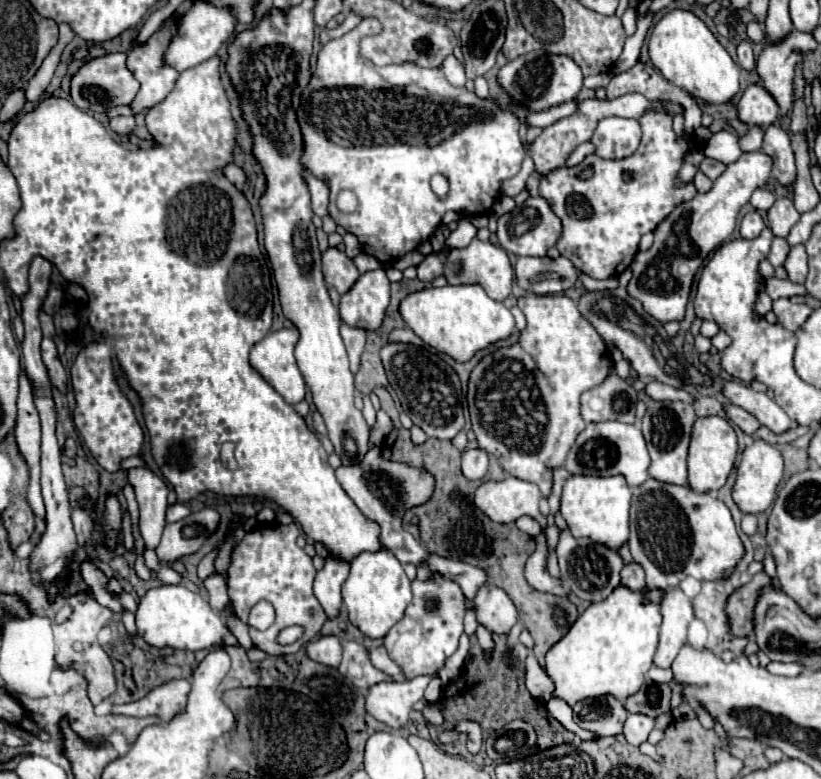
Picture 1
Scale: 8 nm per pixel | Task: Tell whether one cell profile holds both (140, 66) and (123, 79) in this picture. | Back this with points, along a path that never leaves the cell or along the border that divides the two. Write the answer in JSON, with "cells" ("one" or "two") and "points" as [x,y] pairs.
{"cells":"two","points":[[104,115],[109,108],[130,106],[137,97],[140,84],[127,66],[128,56],[126,51]]}

